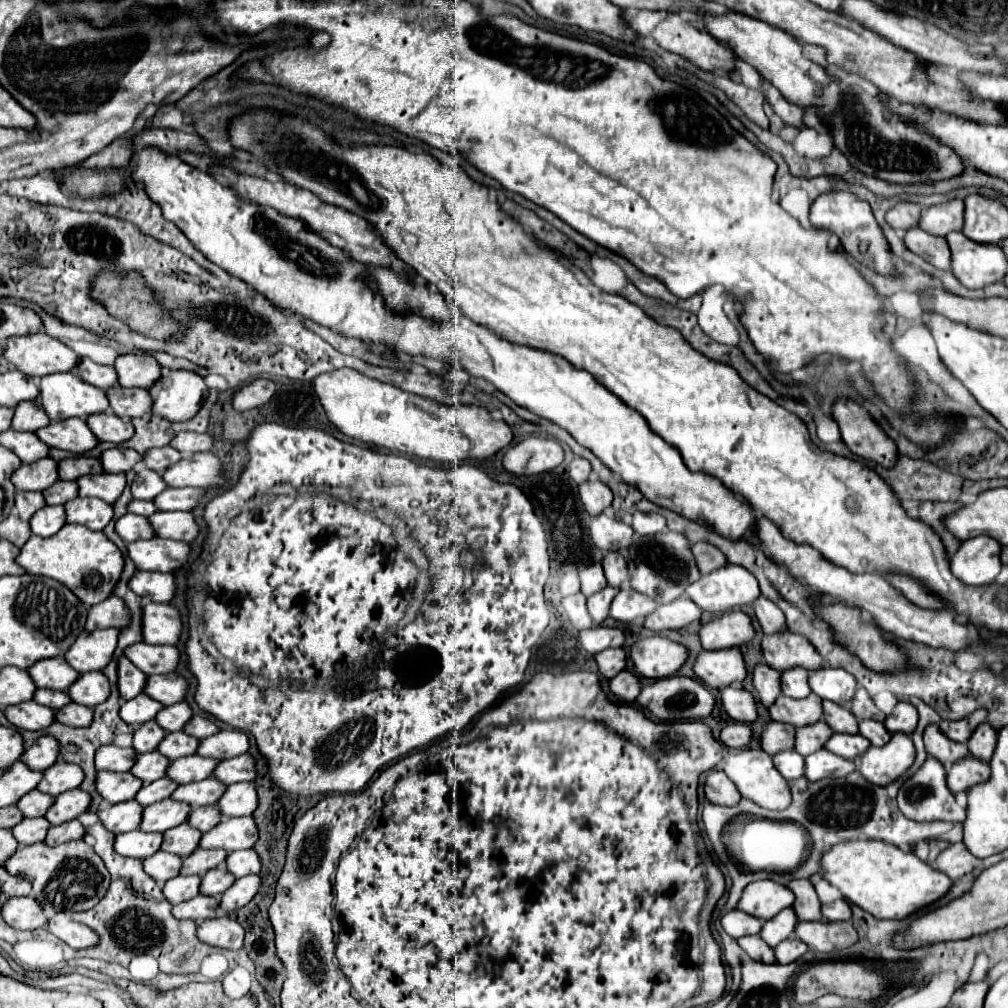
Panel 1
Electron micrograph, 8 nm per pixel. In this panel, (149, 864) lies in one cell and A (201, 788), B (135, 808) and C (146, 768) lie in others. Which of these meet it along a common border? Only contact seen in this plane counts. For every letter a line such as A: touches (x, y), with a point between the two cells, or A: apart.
A: apart
B: apart
C: apart

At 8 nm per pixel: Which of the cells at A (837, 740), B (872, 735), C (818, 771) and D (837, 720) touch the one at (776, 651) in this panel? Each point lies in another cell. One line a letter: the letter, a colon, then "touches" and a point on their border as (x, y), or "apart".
A: apart
B: apart
C: apart
D: apart

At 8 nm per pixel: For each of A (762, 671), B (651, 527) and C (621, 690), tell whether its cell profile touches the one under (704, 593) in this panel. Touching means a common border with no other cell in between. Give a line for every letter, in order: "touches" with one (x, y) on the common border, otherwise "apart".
A: apart
B: apart
C: apart

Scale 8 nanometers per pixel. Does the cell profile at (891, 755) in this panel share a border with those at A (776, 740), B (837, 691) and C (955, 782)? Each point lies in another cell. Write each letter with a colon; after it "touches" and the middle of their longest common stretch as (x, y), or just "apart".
A: apart
B: apart
C: apart

